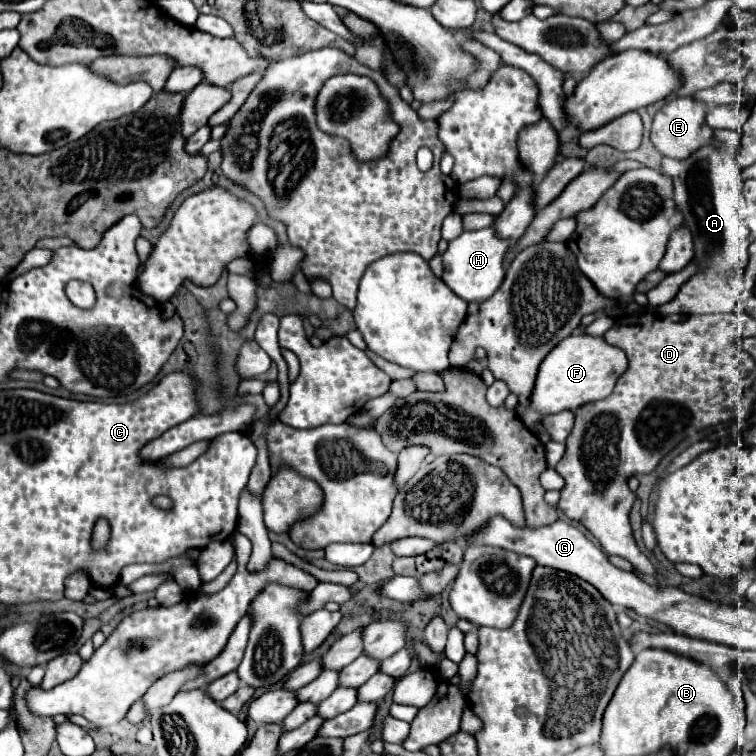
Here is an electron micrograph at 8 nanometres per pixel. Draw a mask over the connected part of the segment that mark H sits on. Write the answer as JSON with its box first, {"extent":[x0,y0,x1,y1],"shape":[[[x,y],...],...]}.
{"extent":[442,229,510,303],"shape":[[[480,229],[480,231],[464,231],[460,237],[452,239],[448,243],[448,249],[442,255],[442,263],[444,263],[444,273],[442,279],[444,283],[464,301],[472,303],[482,303],[488,297],[492,297],[496,293],[496,289],[500,287],[502,279],[504,279],[504,269],[502,269],[502,261],[504,255],[510,247],[510,241],[502,241],[494,235],[494,229]]]}

